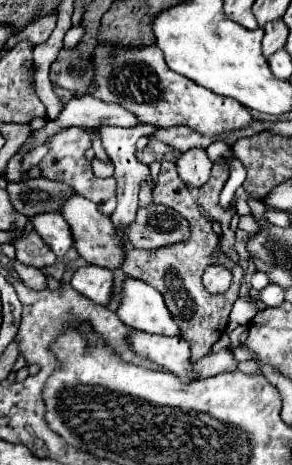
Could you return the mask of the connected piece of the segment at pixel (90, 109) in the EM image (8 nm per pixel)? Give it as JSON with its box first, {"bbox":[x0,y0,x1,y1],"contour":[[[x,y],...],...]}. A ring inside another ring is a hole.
{"bbox":[32,95,138,149],"contour":[[[90,95],[84,97],[74,97],[58,119],[48,119],[44,127],[36,129],[32,137],[32,149],[44,145],[50,141],[56,133],[68,129],[68,127],[88,127],[88,129],[98,129],[106,125],[118,125],[118,127],[134,127],[138,125],[138,119],[130,113],[124,111],[124,107],[116,103],[104,103],[100,99],[90,99]]]}

